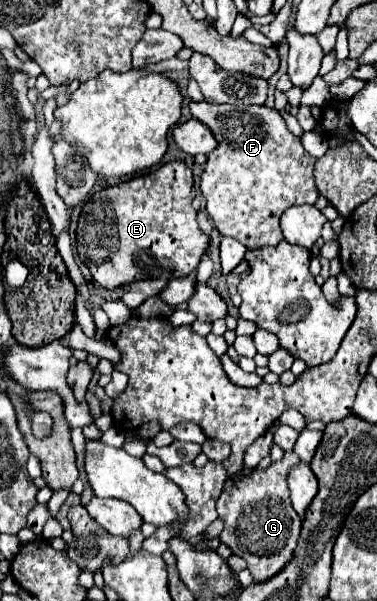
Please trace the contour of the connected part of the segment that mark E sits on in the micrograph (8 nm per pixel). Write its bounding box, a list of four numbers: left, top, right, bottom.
[76,162,210,290]

